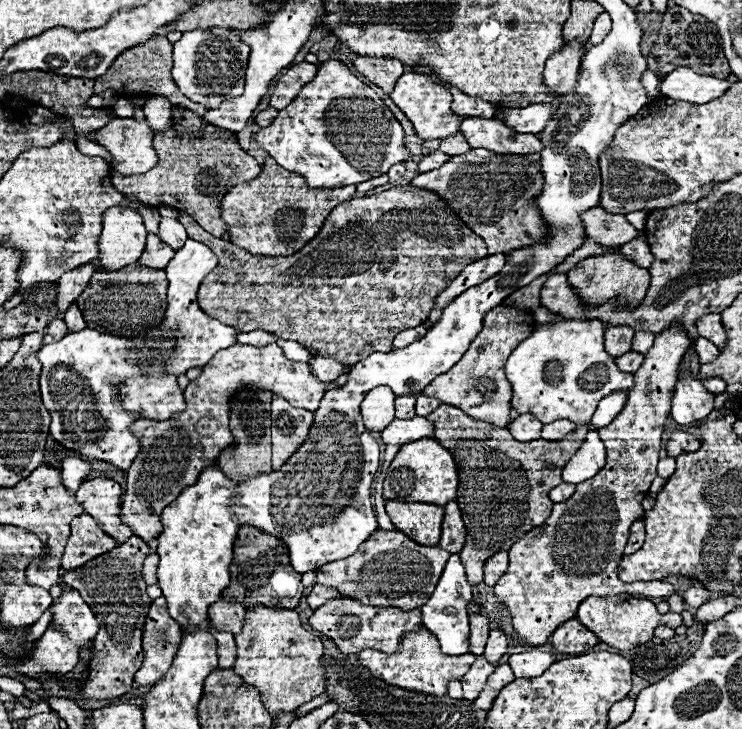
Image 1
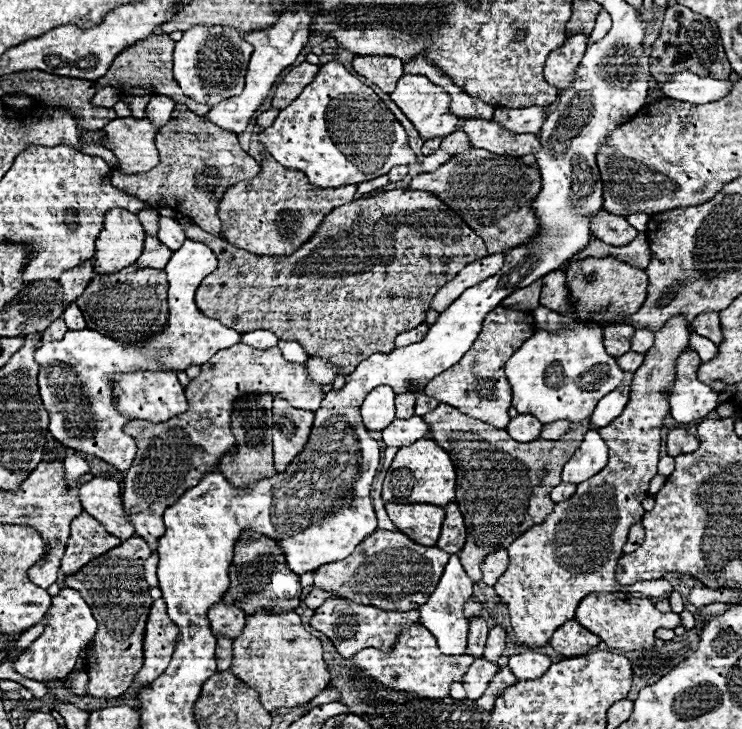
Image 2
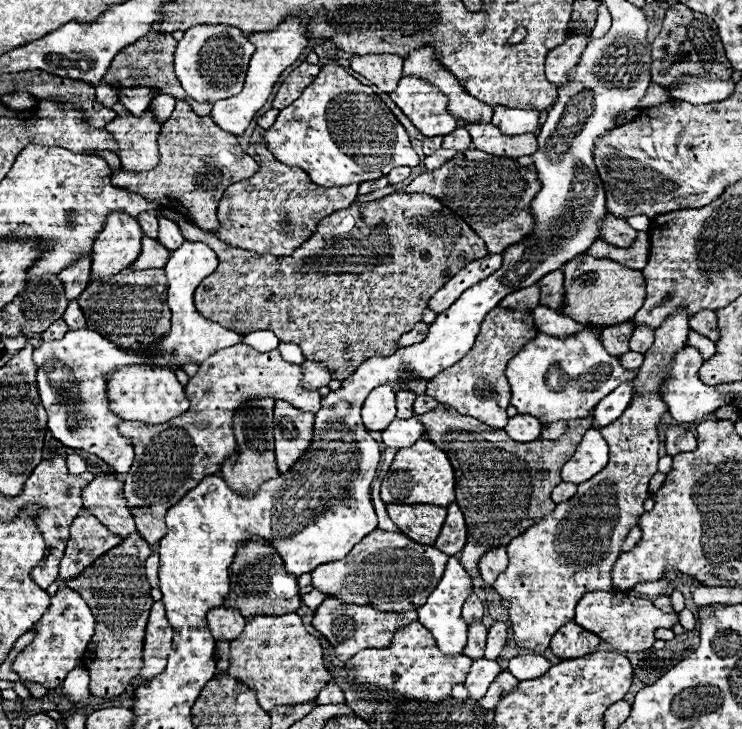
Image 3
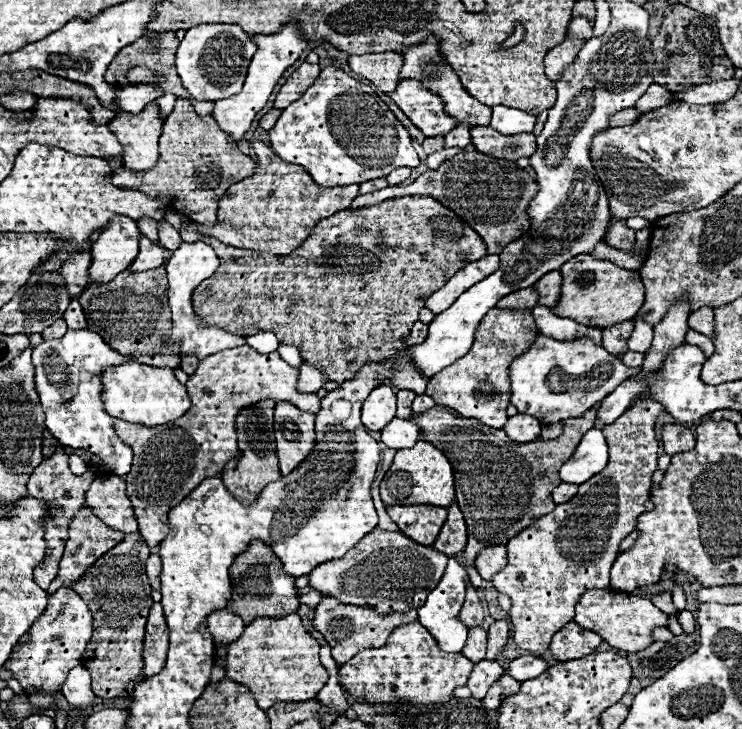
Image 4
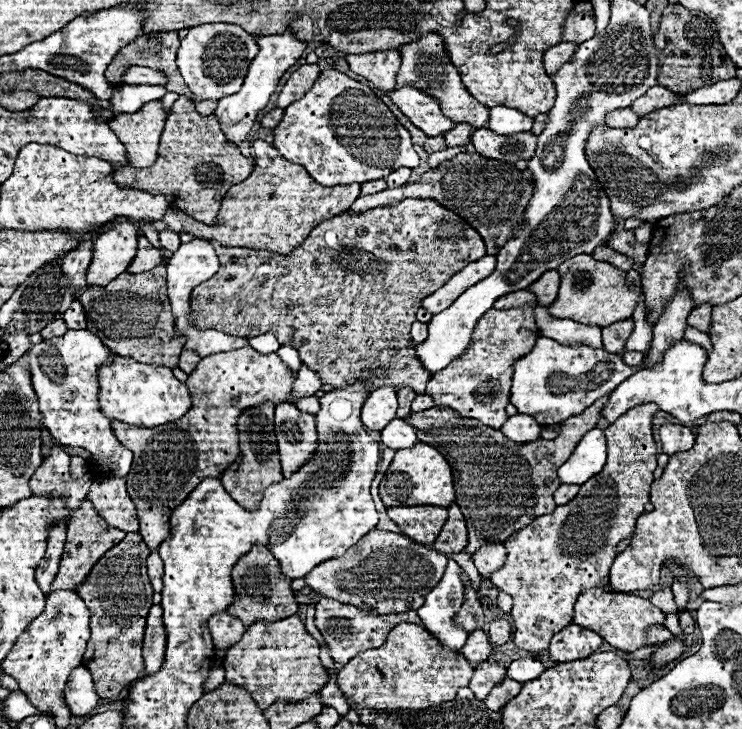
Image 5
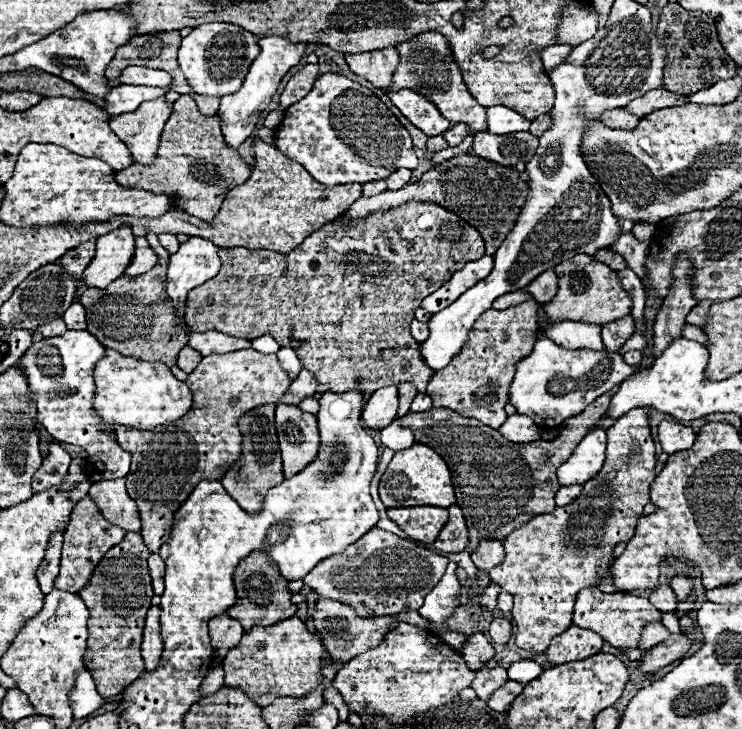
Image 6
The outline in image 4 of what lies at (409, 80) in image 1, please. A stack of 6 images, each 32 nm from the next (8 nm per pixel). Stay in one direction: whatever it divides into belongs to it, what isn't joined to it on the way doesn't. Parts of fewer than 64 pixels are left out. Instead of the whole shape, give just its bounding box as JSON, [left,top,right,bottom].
[388,80,456,138]

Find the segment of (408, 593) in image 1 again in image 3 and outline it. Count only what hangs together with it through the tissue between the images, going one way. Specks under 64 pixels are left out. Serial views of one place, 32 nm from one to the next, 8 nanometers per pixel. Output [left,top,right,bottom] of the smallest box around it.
[312,528,448,612]

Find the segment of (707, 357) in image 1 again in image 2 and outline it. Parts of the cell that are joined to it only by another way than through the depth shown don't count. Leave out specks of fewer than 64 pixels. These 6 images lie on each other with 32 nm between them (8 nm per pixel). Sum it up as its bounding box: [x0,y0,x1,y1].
[690,332,718,362]

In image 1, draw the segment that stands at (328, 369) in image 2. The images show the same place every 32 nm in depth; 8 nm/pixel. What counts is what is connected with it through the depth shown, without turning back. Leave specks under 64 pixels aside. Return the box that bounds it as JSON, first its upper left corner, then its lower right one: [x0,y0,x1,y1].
[308,356,342,382]

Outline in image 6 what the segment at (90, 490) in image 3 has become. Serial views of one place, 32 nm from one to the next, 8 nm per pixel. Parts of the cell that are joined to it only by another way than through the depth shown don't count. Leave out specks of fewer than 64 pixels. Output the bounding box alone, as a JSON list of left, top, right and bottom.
[90,478,140,532]

